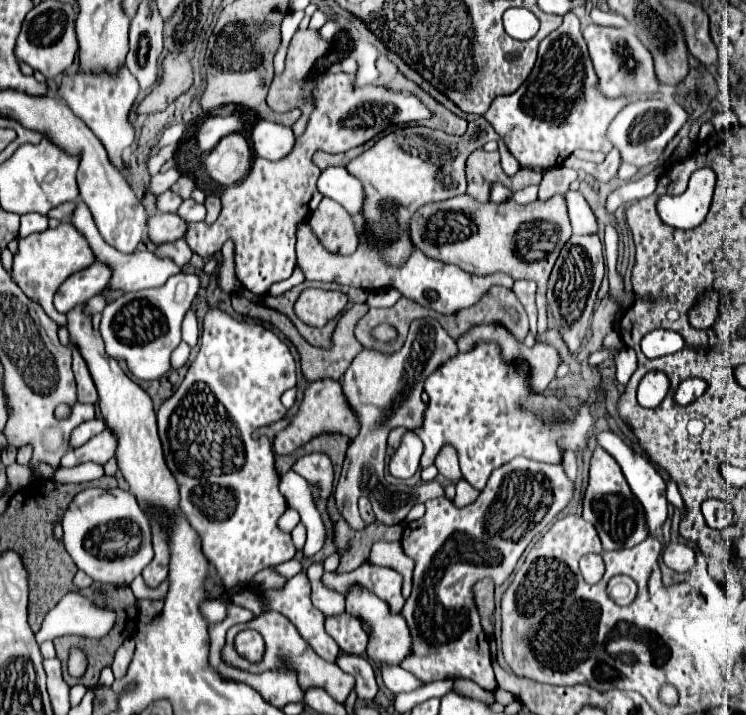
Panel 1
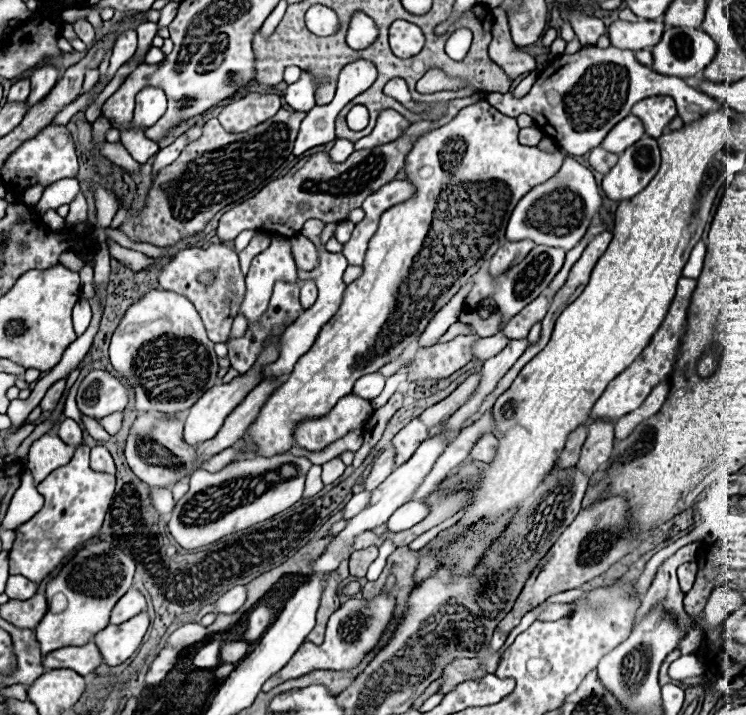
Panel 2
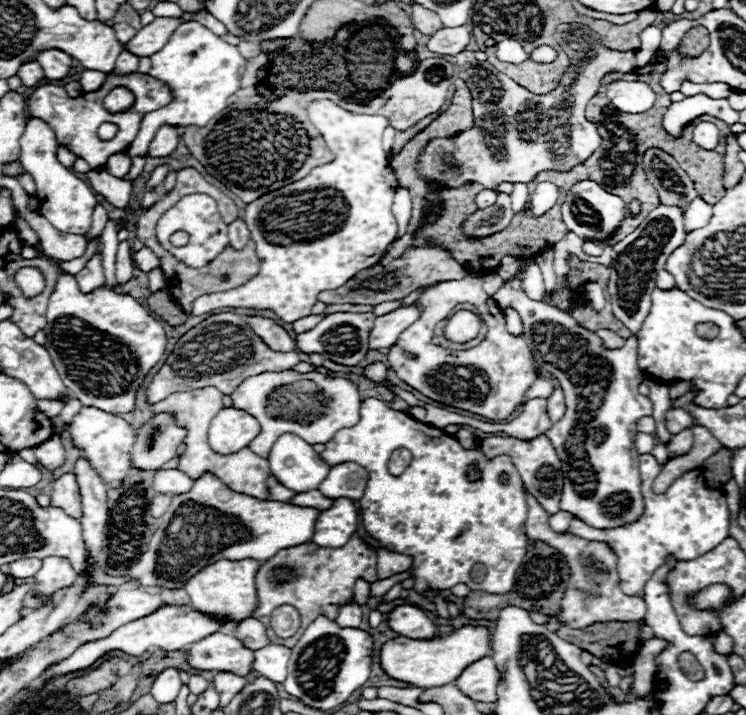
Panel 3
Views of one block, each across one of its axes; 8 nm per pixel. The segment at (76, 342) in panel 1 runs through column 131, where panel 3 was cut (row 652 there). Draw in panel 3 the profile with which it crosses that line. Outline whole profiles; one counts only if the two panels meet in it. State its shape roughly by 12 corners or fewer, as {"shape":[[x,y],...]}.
{"shape":[[488,628],[434,640],[398,636],[380,648],[382,670],[416,688],[454,682],[490,656]]}

